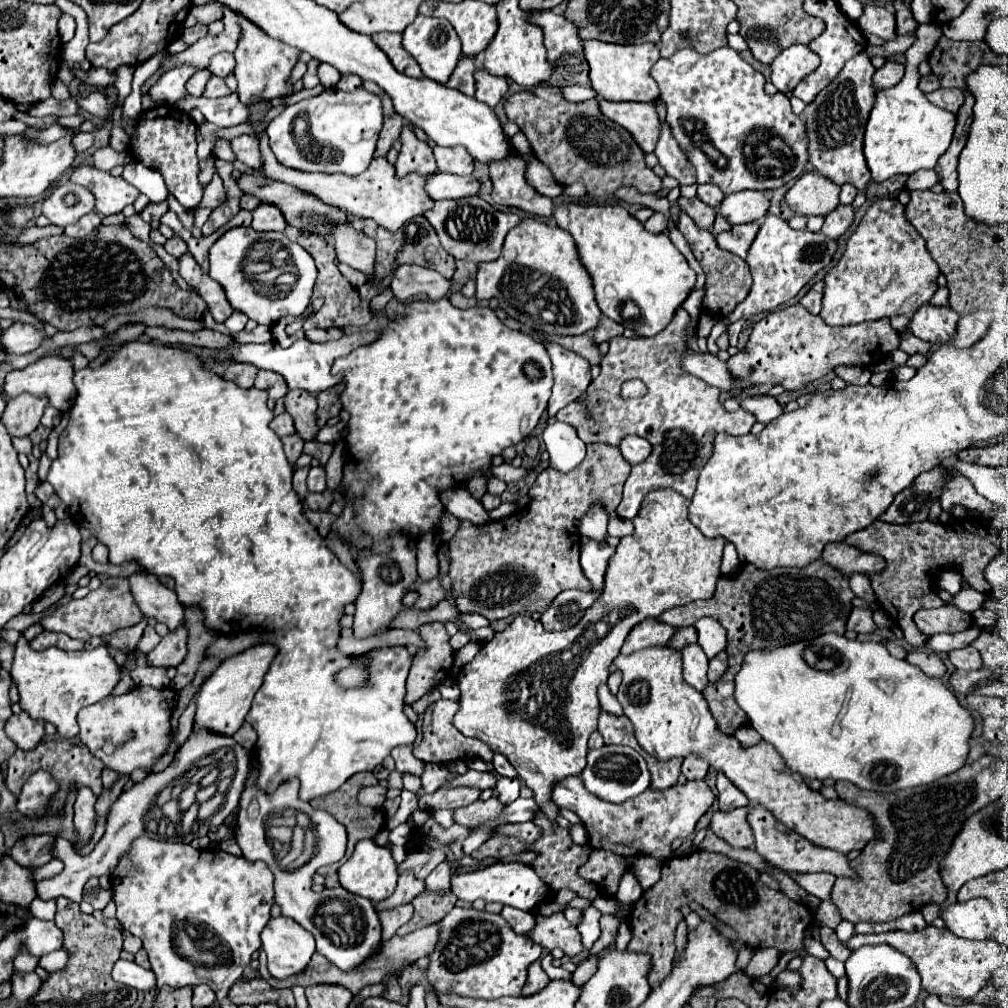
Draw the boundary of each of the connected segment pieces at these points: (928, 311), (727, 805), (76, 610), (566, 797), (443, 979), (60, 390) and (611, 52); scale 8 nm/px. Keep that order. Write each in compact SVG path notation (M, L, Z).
M926 303L912 315L910 331L928 343L944 343L950 339L950 335L954 335L958 319L960 315L948 307Z
M722 773L716 779L716 789L718 789L718 805L720 805L720 811L730 813L730 811L734 811L738 807L746 807L748 805L746 795L738 787L734 787L732 781L728 777L724 777Z
M106 577L96 591L90 591L84 599L72 599L68 605L64 605L56 613L44 617L40 623L46 631L66 633L74 639L88 641L94 635L100 637L100 635L108 635L116 629L130 627L130 625L138 623L142 617L144 615L140 613L140 609L136 607L136 603L132 599L128 579L124 579L124 577Z
M570 775L560 783L554 783L552 801L558 807L574 811L582 819L584 827L588 829L588 843L594 849L608 849L622 857L652 855L666 861L672 857L672 841L686 839L694 831L698 819L714 803L714 793L706 781L700 779L688 781L686 785L678 783L666 791L654 791L648 787L642 795L636 795L626 803L608 803L588 793L580 775Z
M454 907L438 921L438 925L442 931L434 951L428 955L430 963L426 967L426 977L434 991L474 999L500 999L520 995L526 983L528 965L542 953L538 943L524 935L516 935L500 915L478 909Z
M46 355L40 357L38 361L30 363L24 369L14 369L6 375L6 383L4 383L4 393L8 399L14 399L22 393L30 393L34 397L46 397L50 401L52 407L56 407L58 411L70 409L72 401L76 397L76 387L72 383L72 375L74 375L74 367L72 367L72 359L62 357L62 355Z
M584 39L584 57L590 65L592 89L608 101L654 101L660 91L658 83L650 75L650 69L660 59L658 47L654 43L642 45L618 45L602 43L598 39Z

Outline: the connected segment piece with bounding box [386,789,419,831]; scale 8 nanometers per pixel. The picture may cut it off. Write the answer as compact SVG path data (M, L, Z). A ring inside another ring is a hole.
M403 789L401 792L401 803L394 816L388 818L386 828L391 831L399 824L408 821L412 812L418 809L418 797L411 791Z

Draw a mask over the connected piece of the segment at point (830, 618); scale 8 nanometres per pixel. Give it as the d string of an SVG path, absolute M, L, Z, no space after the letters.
M822 559L808 563L806 567L776 567L770 571L742 563L736 575L720 575L714 597L672 607L656 619L672 627L684 627L694 625L700 617L712 617L728 631L728 671L718 681L708 683L708 687L702 689L702 695L708 701L718 727L724 733L734 733L746 721L746 713L738 709L732 695L734 675L738 673L744 655L750 649L774 649L780 645L814 639L830 631L844 635L846 621L852 611L852 599L854 593L848 585L848 577Z

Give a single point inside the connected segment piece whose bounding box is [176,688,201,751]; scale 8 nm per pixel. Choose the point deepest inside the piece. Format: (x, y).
(185, 723)

